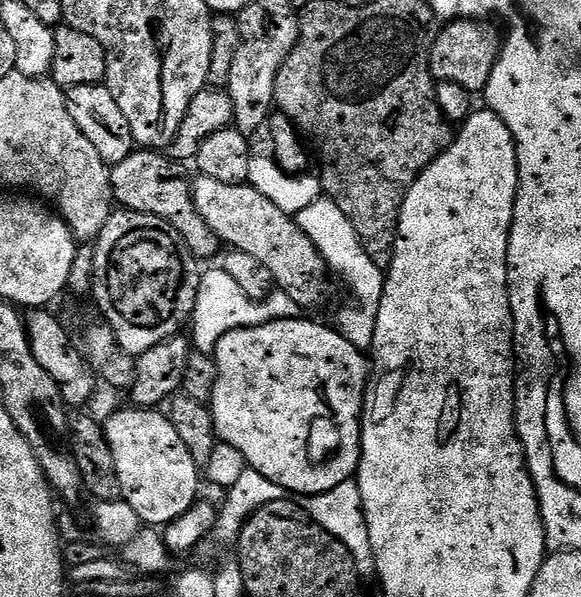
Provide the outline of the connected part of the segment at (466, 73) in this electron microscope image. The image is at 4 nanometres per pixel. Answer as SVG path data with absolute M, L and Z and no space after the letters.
M461 18L445 23L432 44L432 74L437 81L458 82L467 92L483 93L500 56L502 36L480 18Z

